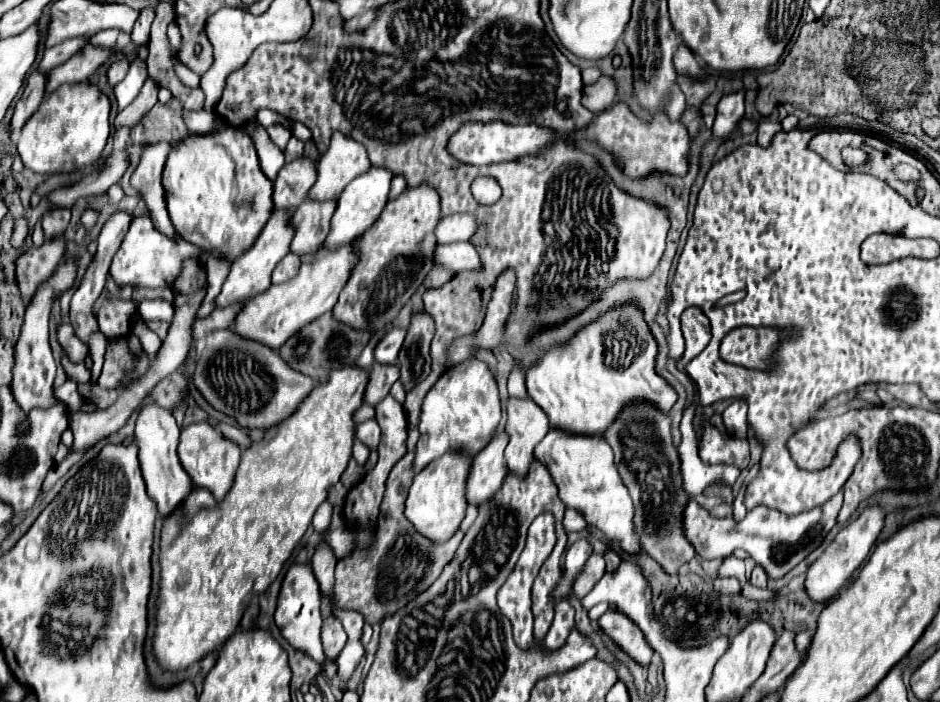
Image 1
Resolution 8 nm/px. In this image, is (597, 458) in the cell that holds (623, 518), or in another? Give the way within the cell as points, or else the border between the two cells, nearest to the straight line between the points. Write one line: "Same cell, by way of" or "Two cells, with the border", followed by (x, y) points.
Same cell, by way of (601, 469)

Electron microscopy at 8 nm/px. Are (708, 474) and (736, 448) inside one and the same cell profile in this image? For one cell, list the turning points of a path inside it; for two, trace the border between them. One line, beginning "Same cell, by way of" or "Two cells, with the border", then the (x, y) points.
Two cells, with the border (698, 444), (698, 454), (703, 463), (708, 463), (709, 465), (724, 463), (727, 465), (737, 466), (741, 470)

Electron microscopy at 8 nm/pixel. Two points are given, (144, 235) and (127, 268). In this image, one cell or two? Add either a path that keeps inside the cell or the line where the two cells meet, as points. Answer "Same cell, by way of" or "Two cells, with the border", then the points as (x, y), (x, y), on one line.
Same cell, by way of (129, 269)

